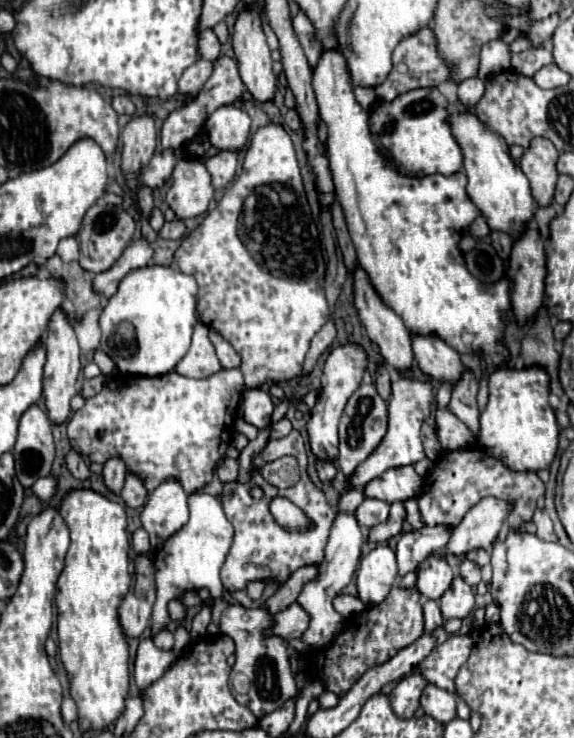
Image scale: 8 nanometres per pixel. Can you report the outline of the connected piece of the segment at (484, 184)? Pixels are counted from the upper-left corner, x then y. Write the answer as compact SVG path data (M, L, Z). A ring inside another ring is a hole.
M470 111L450 115L450 127L462 149L462 167L468 175L468 197L482 211L490 229L506 231L512 235L512 239L518 239L526 223L534 217L534 199L526 175L522 173L520 165L510 157L510 147L506 145L506 141L502 141L502 137L498 137L498 133L486 129L486 125L482 125L482 121L478 121L478 117Z

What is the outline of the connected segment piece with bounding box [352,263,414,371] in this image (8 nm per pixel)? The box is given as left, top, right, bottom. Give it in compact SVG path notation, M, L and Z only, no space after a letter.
M356 263L354 271L352 271L352 279L354 279L354 285L352 285L352 295L354 295L354 305L356 305L356 311L360 315L360 321L366 329L366 335L370 337L372 343L376 343L380 347L380 353L382 357L386 359L388 365L392 365L394 369L398 371L406 371L412 367L414 363L414 355L412 355L412 349L410 349L410 331L404 327L400 315L396 315L384 301L382 297L376 293L374 285L370 283L370 277L368 273Z

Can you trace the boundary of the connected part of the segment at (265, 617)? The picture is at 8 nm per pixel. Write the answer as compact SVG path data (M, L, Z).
M242 605L226 607L220 619L220 631L234 639L236 643L236 663L230 673L230 689L234 699L248 707L258 719L274 709L282 707L288 699L298 695L296 681L292 679L292 669L288 661L288 643L278 635L264 635L266 629L274 625L274 615L264 609L248 609Z

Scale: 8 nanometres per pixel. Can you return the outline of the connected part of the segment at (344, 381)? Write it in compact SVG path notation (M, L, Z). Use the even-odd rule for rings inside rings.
M346 343L340 347L334 347L326 359L324 373L322 373L322 395L316 407L312 409L312 417L308 421L308 435L310 435L310 445L312 453L318 459L336 459L338 457L338 421L344 411L346 401L350 399L350 393L358 389L362 383L362 375L368 367L368 355L358 343Z

